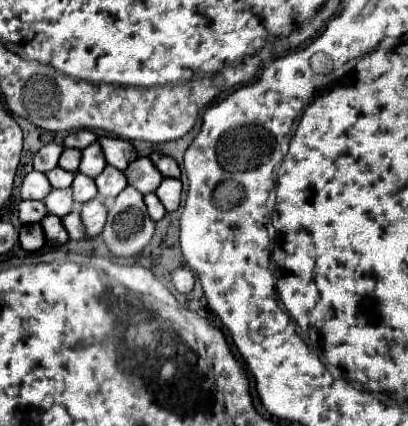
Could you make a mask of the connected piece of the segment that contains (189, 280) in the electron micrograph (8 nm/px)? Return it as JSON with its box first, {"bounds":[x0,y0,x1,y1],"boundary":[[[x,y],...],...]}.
{"bounds":[173,267,195,293],"boundary":[[[179,267],[173,271],[173,285],[179,293],[191,293],[193,289],[193,283],[195,283],[195,277],[193,277],[193,271],[187,269],[187,267]]]}

